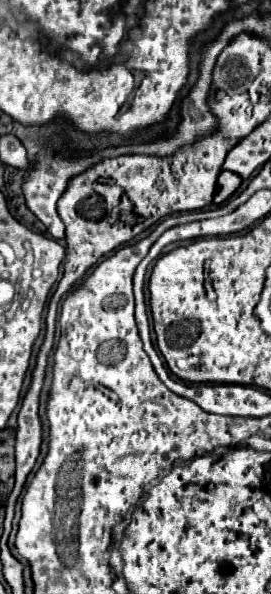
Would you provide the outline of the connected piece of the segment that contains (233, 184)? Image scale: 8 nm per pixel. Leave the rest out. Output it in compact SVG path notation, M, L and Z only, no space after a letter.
M221 171L219 179L217 179L217 191L215 191L213 203L219 205L219 203L227 201L237 191L239 185L241 185L241 177L237 173L233 173L233 171Z

